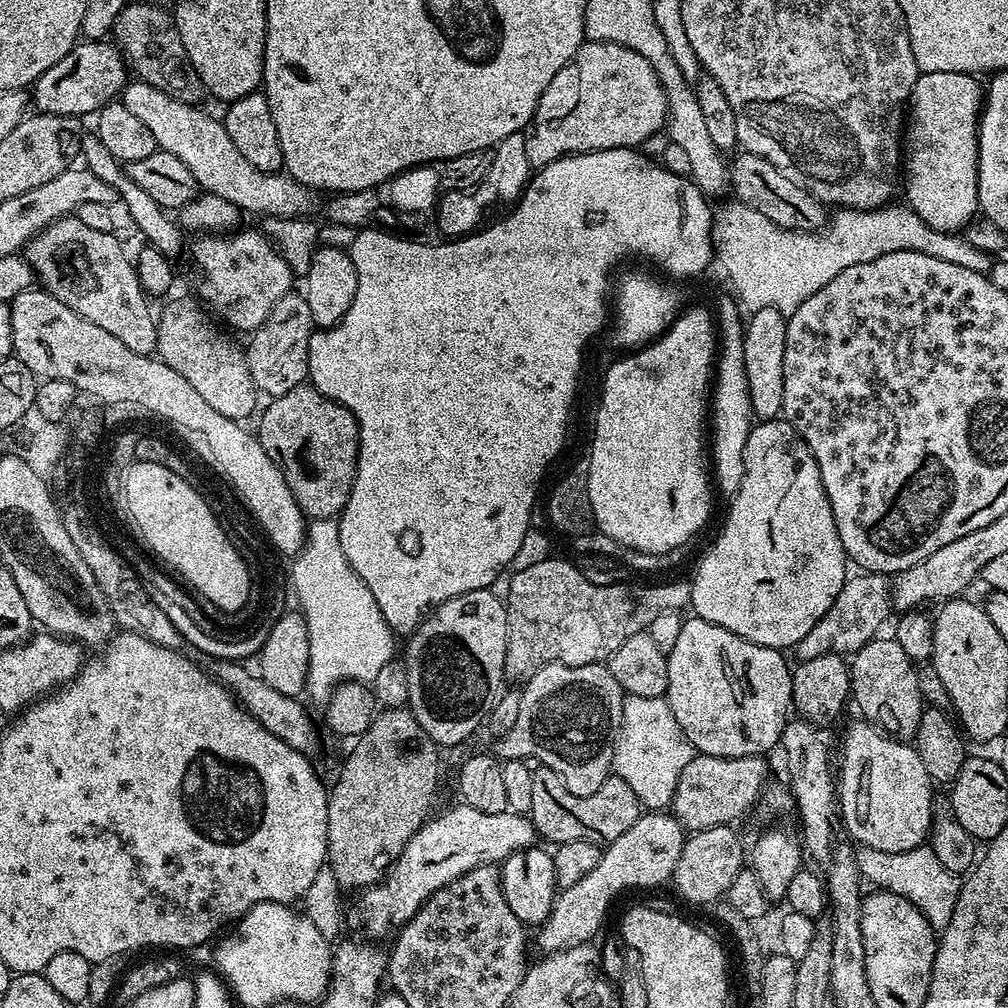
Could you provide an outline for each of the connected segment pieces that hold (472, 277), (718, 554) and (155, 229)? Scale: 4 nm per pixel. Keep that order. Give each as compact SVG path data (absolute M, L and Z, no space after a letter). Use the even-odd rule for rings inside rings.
M611 148L561 156L531 177L523 196L505 220L489 228L481 227L463 238L442 242L446 244L432 244L427 248L416 240L399 240L388 232L379 232L373 226L364 226L357 231L350 251L358 274L358 290L342 322L333 328L313 331L308 347L308 380L323 396L350 409L360 427L356 477L346 506L338 517L342 552L358 578L374 594L378 609L397 637L404 638L415 632L433 606L458 594L470 594L470 590L491 589L492 583L505 575L514 554L518 554L522 538L533 523L532 507L540 492L540 479L548 463L564 448L584 347L591 336L599 334L604 319L610 316L610 292L608 294L607 288L612 267L627 256L637 256L640 260L648 259L657 264L672 278L680 278L676 276L696 276L707 270L711 260L713 263L714 208L708 205L711 204L709 197L687 175L679 176L668 168L659 168L642 153L634 148Z
M783 418L766 420L757 423L751 429L745 448L745 476L742 478L740 488L731 497L730 503L732 503L732 509L728 512L728 521L725 522L720 537L713 542L712 549L701 558L700 565L696 568L696 577L691 577L691 611L706 622L714 622L758 646L781 650L795 649L796 644L802 642L802 638L806 638L806 634L810 634L810 630L814 630L814 622L818 622L818 618L822 618L822 614L826 614L826 610L830 610L830 606L834 606L834 598L838 598L838 590L842 590L850 568L846 563L844 547L838 538L838 530L834 522L834 514L830 510L830 502L824 493L818 462L812 451L806 446L806 442L788 425L787 420Z
M88 134L81 139L80 156L82 157L83 167L88 168L102 181L113 187L117 197L128 207L128 216L136 223L136 228L145 236L147 243L153 248L157 248L165 258L173 262L179 261L180 243L183 242L185 233L182 231L181 225L171 220L169 213L160 207L160 204L154 198L150 198L150 194L146 194L146 190L142 190L142 186L136 185L129 178L125 167L121 161L114 158L114 154L110 154L110 150L106 150L106 146L102 146L100 139L95 134Z

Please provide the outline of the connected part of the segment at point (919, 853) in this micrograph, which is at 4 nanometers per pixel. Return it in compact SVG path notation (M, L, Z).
M863 846L855 849L856 865L860 871L861 881L868 880L877 889L893 892L918 906L918 910L932 924L933 929L943 930L958 906L958 894L962 883L961 877L955 876L942 862L938 862L934 850L921 846L905 852L883 852Z

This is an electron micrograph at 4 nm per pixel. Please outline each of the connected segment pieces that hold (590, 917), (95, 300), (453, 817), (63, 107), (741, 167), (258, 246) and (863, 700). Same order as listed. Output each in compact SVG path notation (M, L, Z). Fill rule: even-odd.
M648 810L641 814L634 826L622 834L622 838L601 851L598 866L594 866L582 882L574 882L574 886L563 889L557 895L550 914L539 925L537 932L540 933L534 936L535 943L536 940L540 943L541 953L560 952L564 948L589 943L592 935L603 926L604 915L619 892L627 888L652 888L663 880L671 881L685 839L685 829L667 811Z
M74 214L53 221L41 232L37 233L26 245L26 259L32 267L32 275L43 291L49 292L58 302L70 306L74 314L78 314L86 322L94 322L106 334L114 334L122 346L134 350L134 354L151 356L156 352L157 317L152 316L149 297L144 295L138 282L135 263L124 253L115 231L103 232L93 230L90 226L82 226L82 222Z
M463 802L441 816L433 815L410 838L402 854L379 884L365 888L352 905L346 908L346 928L364 932L369 941L380 942L383 936L391 937L404 927L425 902L450 882L462 878L470 870L483 864L495 865L510 854L523 852L537 843L536 827L527 815L504 811L488 814Z
M107 39L84 40L77 42L62 62L54 62L46 74L37 78L30 88L30 100L37 113L84 118L87 112L95 114L104 105L113 103L123 93L129 79L129 65L115 43Z
M743 150L737 151L731 157L728 169L730 188L735 199L758 210L758 214L770 218L770 222L795 232L814 232L823 228L826 223L825 205L799 179L796 181L791 178L796 179L785 169L775 168L770 162L766 162L766 158Z
M260 230L240 231L201 235L192 244L192 260L200 271L199 299L230 327L251 334L264 325L278 298L293 291L294 275L283 254Z
M895 638L871 640L851 653L850 696L860 707L859 715L892 739L908 742L915 737L918 718L925 710L926 701L920 694L917 665Z

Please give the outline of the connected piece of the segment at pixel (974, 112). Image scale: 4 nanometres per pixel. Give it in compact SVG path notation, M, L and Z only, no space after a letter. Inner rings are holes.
M938 70L937 72L920 72L917 75L912 94L908 97L906 112L906 127L902 132L902 188L908 191L907 207L918 214L918 218L922 218L922 222L926 222L926 226L930 226L937 234L945 232L959 233L961 230L967 229L968 225L977 219L980 203L978 202L978 138L980 126L980 113L984 102L985 93L982 91L982 84L979 84L977 77L970 72L947 72L946 70Z

